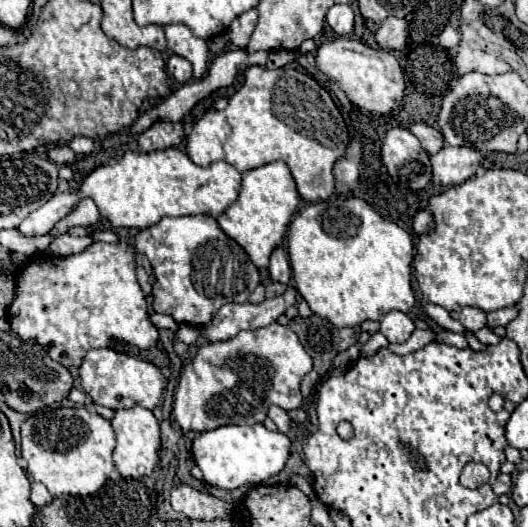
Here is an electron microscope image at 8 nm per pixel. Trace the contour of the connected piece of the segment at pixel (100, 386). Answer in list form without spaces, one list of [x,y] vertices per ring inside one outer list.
[[[90,349],[80,367],[80,379],[86,395],[94,403],[110,409],[128,409],[134,405],[154,409],[164,391],[164,375],[154,363],[116,353],[114,349]]]

